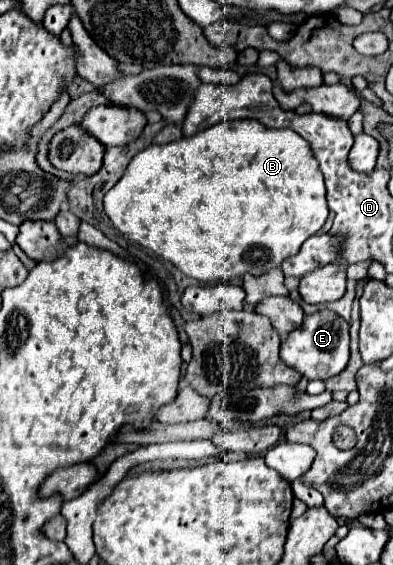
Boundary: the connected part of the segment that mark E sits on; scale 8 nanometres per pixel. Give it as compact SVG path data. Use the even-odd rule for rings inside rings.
M330 310L306 316L302 326L282 340L280 358L286 366L298 370L308 380L328 380L346 368L350 358L350 324Z

